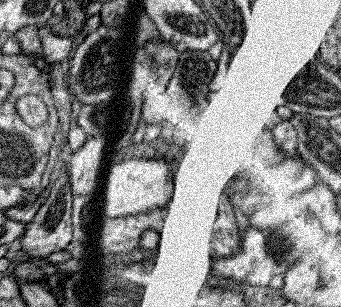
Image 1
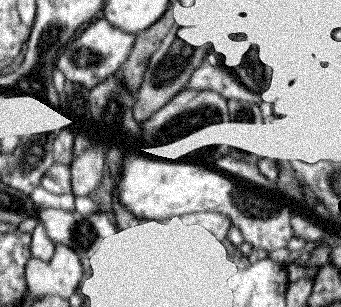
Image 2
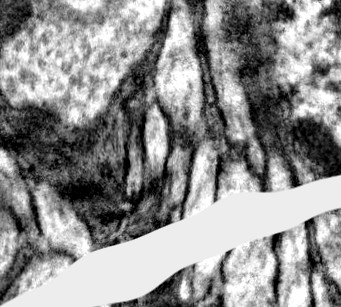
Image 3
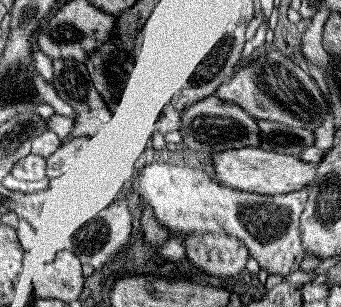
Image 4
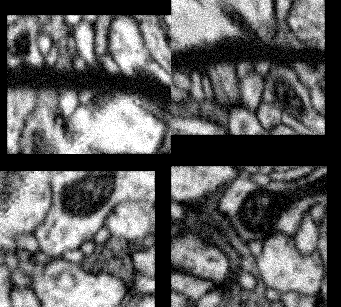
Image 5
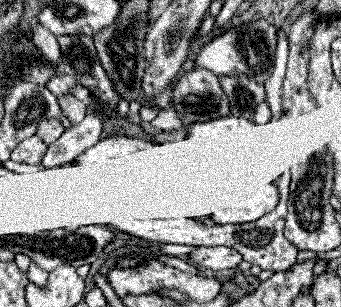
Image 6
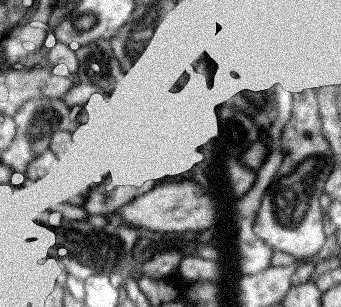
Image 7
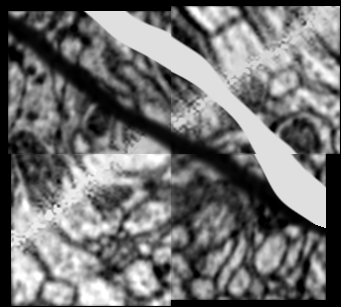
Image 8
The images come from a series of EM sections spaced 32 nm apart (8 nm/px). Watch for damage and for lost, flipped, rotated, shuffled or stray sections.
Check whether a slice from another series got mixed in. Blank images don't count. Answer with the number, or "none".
3

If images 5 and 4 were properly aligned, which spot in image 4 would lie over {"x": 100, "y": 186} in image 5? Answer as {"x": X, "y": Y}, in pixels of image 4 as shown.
{"x": 250, "y": 213}

